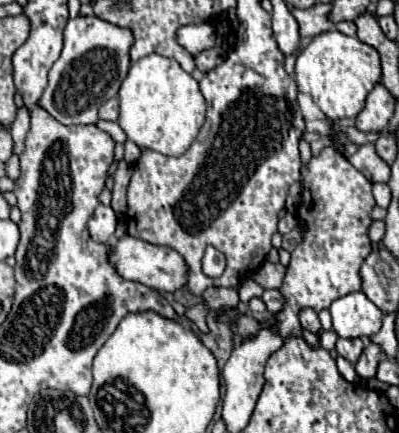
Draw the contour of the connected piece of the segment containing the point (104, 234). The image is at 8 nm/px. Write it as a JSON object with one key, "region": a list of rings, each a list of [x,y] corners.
{"region":[[[100,204],[92,218],[88,220],[88,230],[90,230],[90,236],[94,242],[110,242],[110,238],[114,236],[114,228],[116,228],[116,216],[114,216],[114,210],[110,206],[104,206]]]}

